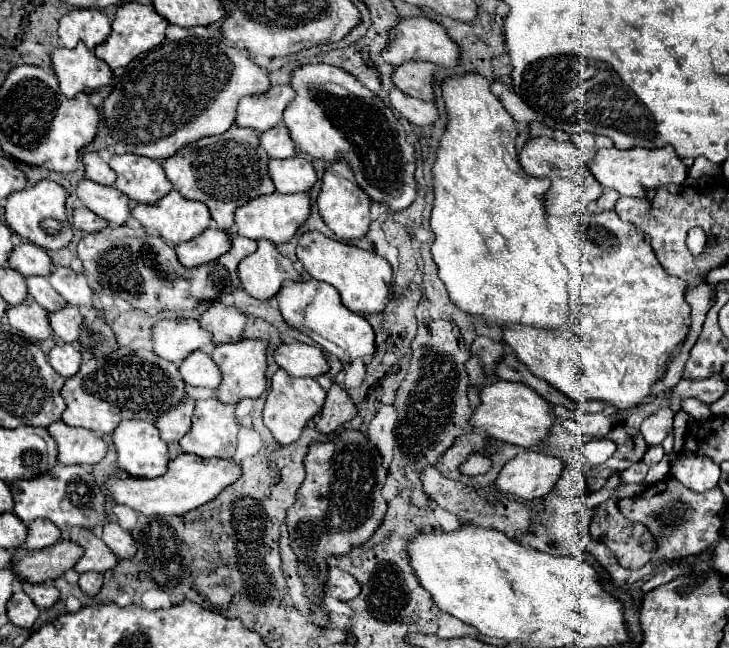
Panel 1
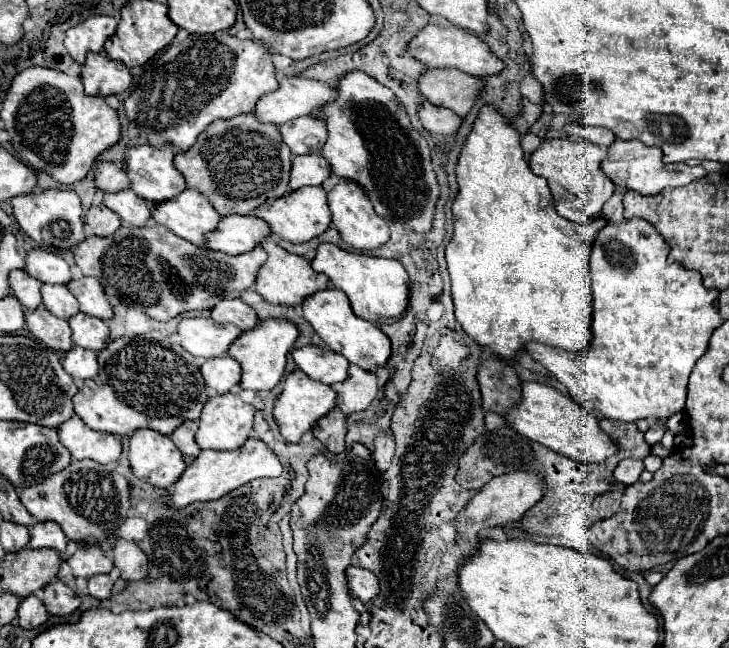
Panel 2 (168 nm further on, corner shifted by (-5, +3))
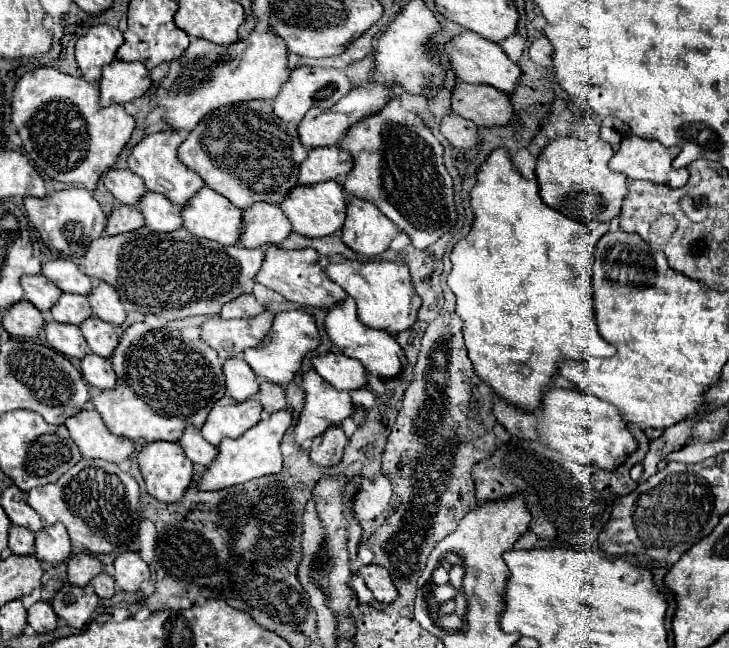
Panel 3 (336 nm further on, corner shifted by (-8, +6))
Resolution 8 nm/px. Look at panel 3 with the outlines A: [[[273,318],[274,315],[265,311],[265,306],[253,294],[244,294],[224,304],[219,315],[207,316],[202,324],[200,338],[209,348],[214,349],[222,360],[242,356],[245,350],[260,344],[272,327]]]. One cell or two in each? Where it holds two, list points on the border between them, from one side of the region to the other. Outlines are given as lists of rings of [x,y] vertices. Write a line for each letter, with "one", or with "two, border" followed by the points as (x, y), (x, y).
A: two, border (264, 311), (252, 317), (225, 318), (218, 316)

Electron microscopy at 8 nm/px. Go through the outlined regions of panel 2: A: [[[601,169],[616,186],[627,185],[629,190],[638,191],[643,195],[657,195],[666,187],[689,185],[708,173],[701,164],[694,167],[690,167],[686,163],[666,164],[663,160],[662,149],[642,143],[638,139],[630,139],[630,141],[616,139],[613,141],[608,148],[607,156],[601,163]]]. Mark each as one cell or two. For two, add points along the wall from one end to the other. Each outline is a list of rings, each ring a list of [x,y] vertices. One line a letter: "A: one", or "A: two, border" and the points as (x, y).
A: one

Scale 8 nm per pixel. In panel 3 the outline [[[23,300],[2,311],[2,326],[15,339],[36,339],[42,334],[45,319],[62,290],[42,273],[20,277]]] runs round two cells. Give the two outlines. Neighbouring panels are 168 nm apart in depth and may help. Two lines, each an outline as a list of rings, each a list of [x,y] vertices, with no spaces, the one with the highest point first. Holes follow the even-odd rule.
[[[42,273],[26,274],[20,277],[20,284],[23,288],[23,299],[34,304],[42,314],[49,316],[52,305],[56,304],[62,290],[48,280]]]
[[[19,300],[2,311],[2,326],[15,339],[36,339],[42,334],[45,319],[34,304]]]

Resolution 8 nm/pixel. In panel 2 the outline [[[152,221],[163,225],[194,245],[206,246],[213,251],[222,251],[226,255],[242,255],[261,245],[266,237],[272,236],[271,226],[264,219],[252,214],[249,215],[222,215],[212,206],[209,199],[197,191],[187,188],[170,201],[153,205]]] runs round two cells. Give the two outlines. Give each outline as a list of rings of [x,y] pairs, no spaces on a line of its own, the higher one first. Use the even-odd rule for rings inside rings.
[[[192,188],[152,208],[154,224],[167,227],[175,235],[197,246],[206,244],[206,236],[217,228],[221,220],[222,215],[209,199]]]
[[[234,214],[222,217],[217,228],[206,236],[205,246],[226,255],[242,255],[260,246],[270,236],[271,226],[264,219],[252,214]]]

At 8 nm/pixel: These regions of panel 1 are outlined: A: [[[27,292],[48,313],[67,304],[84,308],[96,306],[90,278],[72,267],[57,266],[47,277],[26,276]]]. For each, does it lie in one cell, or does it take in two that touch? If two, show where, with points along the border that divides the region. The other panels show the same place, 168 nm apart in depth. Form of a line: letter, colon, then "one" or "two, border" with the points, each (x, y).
A: two, border (47, 276), (51, 287), (66, 302)

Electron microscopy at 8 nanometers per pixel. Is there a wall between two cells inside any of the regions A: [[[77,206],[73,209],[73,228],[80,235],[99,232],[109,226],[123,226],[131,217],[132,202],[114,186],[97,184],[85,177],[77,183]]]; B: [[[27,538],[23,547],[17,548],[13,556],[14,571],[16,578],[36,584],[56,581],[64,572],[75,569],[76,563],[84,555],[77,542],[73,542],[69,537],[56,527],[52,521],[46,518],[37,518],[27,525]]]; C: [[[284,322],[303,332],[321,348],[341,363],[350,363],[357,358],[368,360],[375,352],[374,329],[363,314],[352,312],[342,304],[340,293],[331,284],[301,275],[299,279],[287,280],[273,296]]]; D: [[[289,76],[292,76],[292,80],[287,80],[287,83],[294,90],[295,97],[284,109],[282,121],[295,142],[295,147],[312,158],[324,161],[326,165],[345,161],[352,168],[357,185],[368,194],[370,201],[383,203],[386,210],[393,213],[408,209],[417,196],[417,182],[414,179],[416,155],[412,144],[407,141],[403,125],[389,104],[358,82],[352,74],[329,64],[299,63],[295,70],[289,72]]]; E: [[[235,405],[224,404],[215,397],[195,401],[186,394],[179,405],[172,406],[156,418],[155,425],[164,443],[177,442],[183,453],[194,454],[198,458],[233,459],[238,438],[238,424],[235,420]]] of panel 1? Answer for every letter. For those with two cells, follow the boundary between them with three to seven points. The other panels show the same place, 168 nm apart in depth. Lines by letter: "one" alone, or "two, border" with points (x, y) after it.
A: two, border (78, 204), (80, 203), (91, 209), (103, 217), (110, 225)
B: two, border (64, 535), (52, 545), (42, 549), (27, 549), (23, 546)
C: one
D: one
E: two, border (195, 401), (189, 430), (179, 442)

